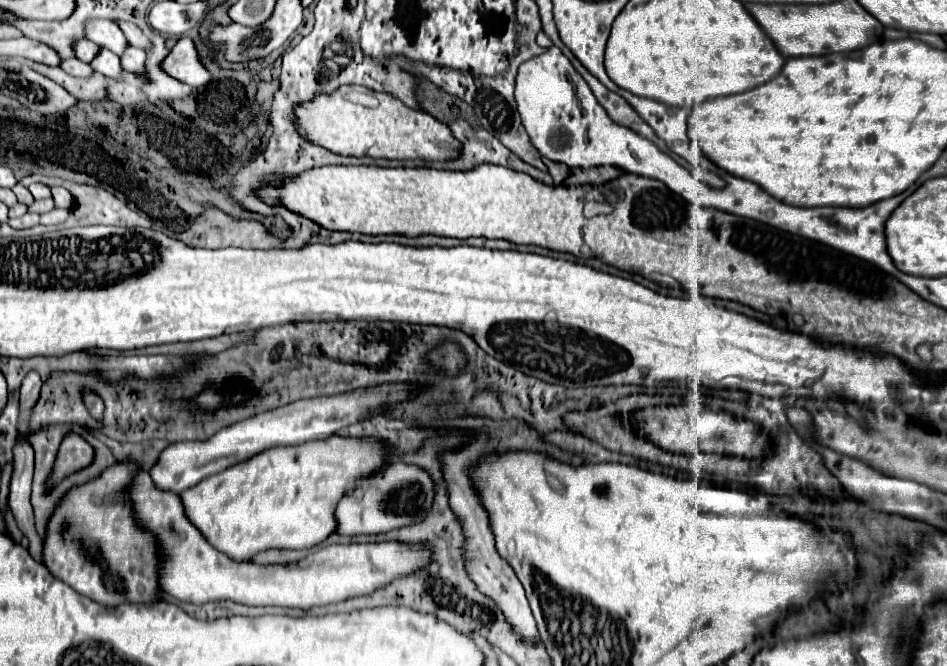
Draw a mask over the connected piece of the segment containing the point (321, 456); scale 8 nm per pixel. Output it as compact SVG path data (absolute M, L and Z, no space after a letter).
M331 436L329 440L315 440L297 446L277 446L249 460L243 460L219 474L201 480L197 486L181 494L187 518L207 536L207 540L233 560L249 560L253 554L281 548L303 550L327 540L337 530L335 508L339 500L353 488L357 480L375 476L387 466L389 442L379 438L343 438Z

